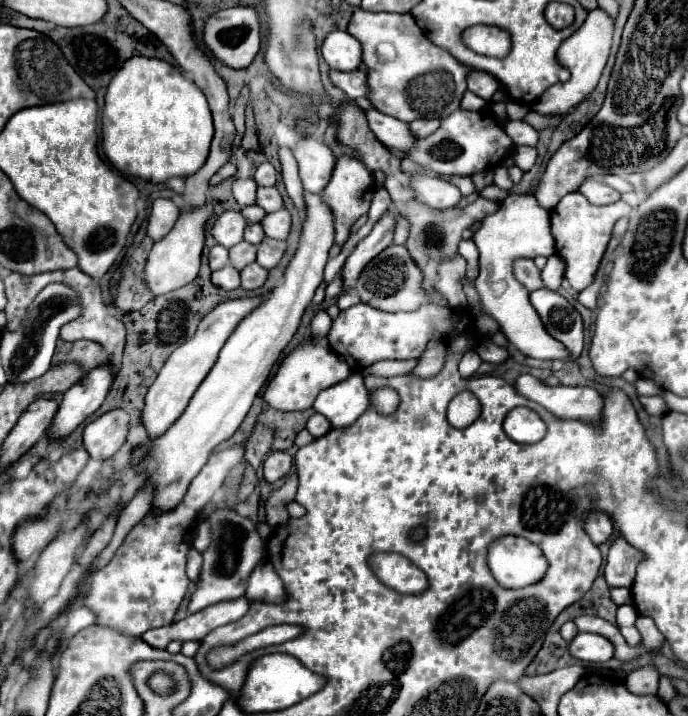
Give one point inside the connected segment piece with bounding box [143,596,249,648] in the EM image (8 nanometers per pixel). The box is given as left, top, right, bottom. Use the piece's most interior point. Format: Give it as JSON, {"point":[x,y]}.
{"point":[195,627]}

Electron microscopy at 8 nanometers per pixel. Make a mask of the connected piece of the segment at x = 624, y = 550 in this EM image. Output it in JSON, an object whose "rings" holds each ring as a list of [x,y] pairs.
{"rings":[[[621,534],[611,542],[607,564],[605,564],[605,580],[609,586],[625,584],[625,588],[633,586],[635,568],[643,560],[643,554],[633,548]]]}

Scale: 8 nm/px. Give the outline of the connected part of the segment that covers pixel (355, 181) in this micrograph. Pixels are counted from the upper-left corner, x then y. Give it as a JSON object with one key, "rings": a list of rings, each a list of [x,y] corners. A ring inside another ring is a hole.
{"rings":[[[339,156],[331,174],[329,184],[323,190],[323,198],[325,202],[331,206],[333,216],[335,216],[335,242],[337,244],[345,244],[345,240],[349,238],[349,228],[353,226],[353,222],[367,214],[369,206],[371,206],[371,198],[375,192],[375,178],[373,172],[367,170],[367,166],[361,162],[361,158],[357,156]]]}

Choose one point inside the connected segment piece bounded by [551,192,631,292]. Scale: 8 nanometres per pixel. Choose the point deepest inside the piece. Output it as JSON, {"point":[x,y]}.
{"point":[582,231]}

